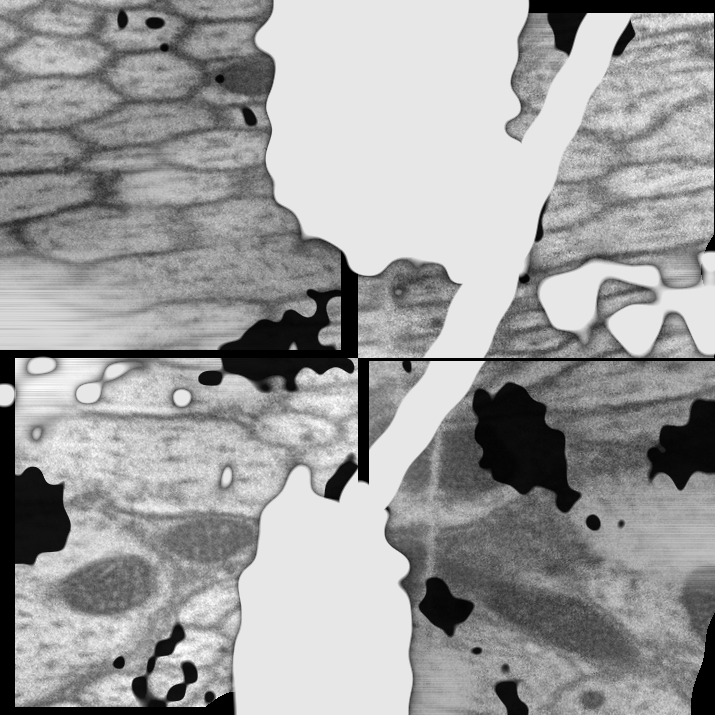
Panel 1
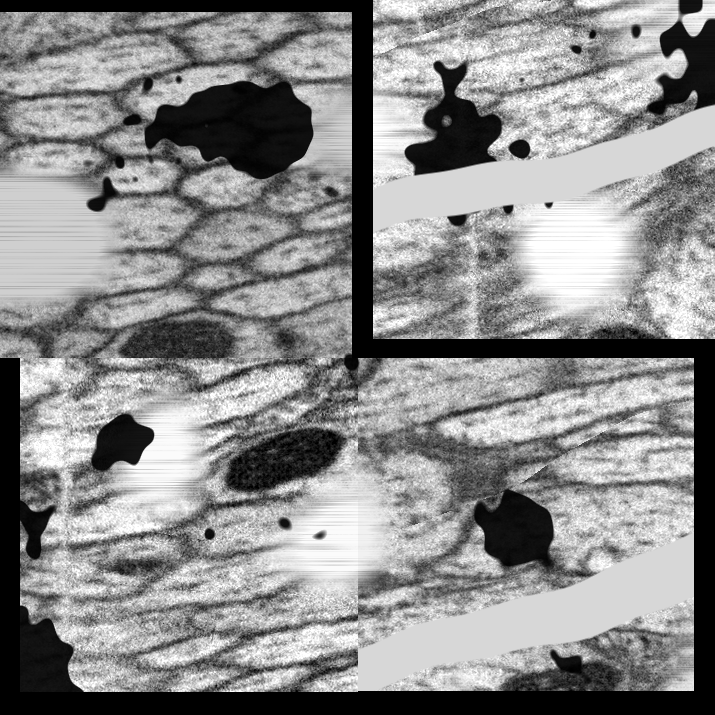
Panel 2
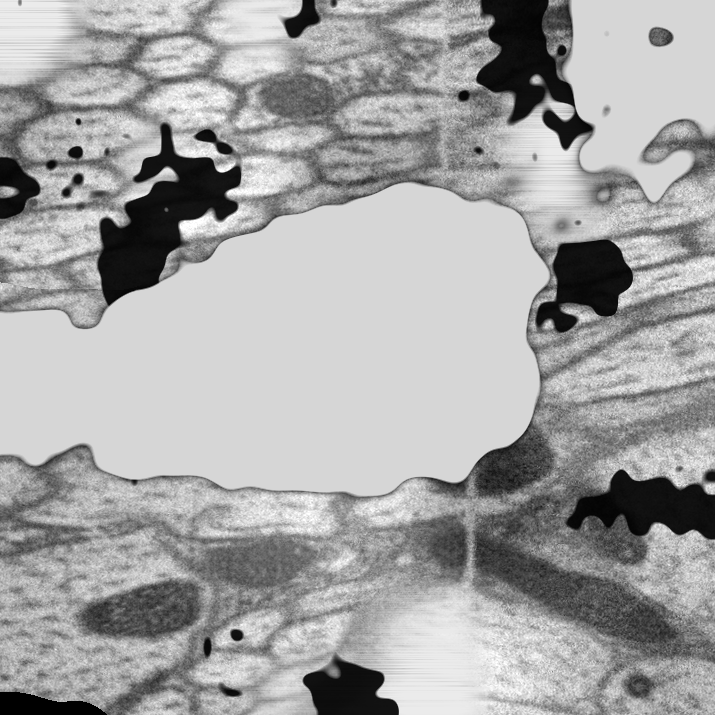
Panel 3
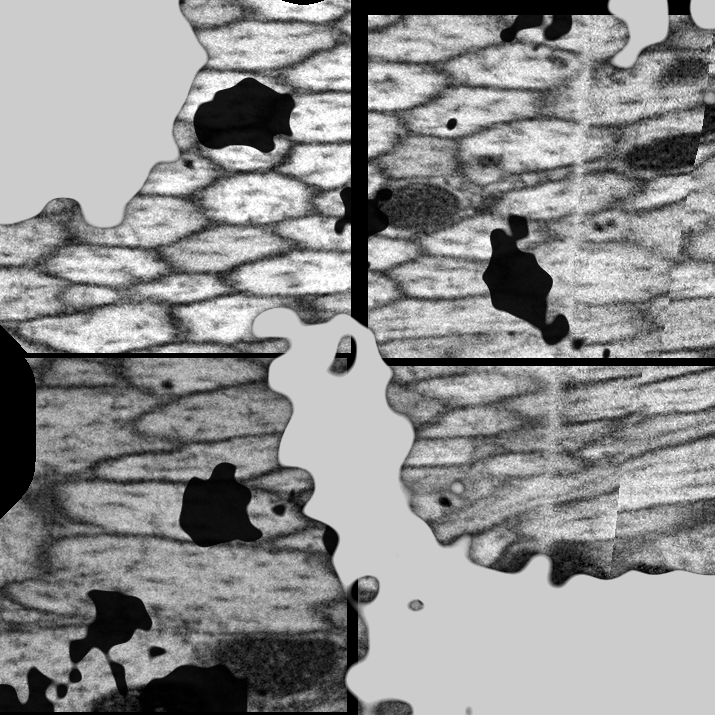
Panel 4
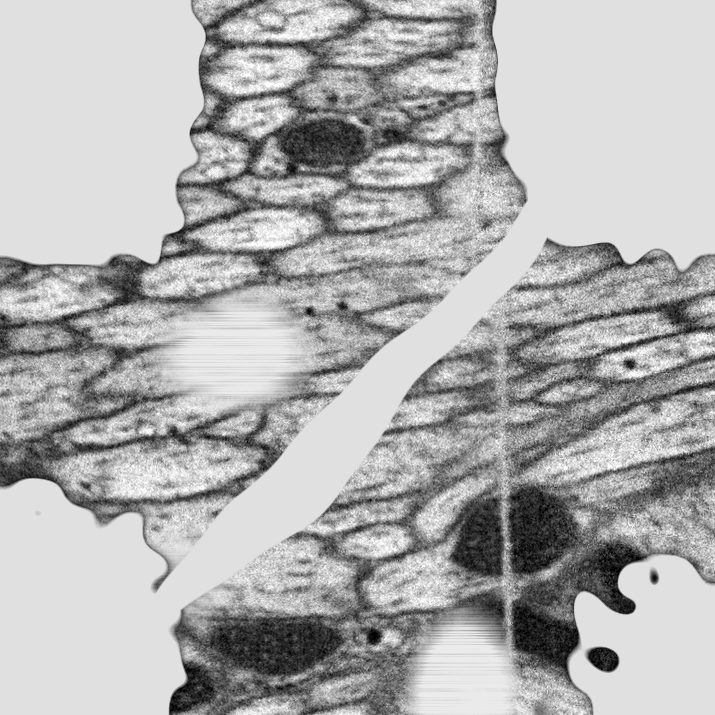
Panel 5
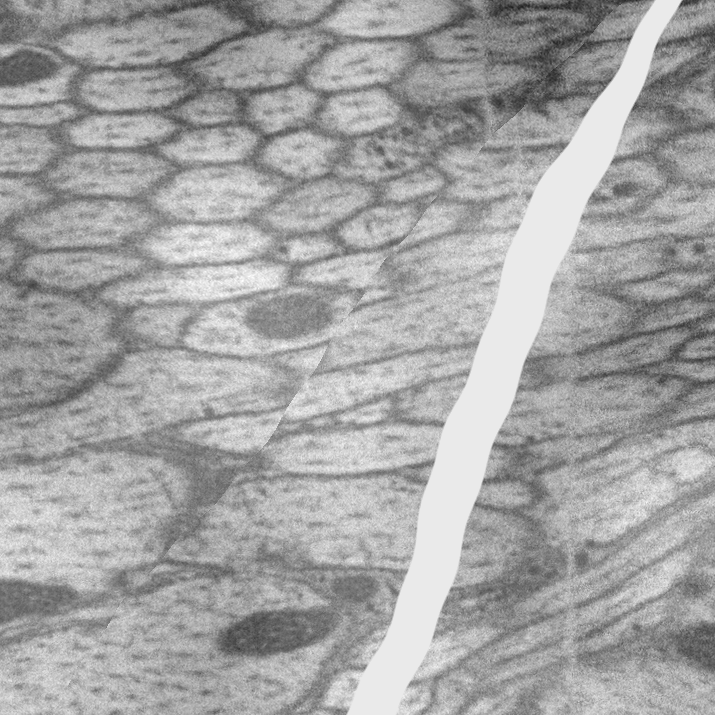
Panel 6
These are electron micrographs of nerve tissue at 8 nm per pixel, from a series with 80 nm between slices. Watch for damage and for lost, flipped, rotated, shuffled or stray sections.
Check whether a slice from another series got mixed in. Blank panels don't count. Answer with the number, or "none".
none

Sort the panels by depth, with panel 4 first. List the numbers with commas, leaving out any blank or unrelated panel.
4, 5, 3, 1, 6, 2

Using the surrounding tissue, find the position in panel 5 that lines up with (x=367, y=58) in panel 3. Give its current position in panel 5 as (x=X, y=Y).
(x=399, y=108)

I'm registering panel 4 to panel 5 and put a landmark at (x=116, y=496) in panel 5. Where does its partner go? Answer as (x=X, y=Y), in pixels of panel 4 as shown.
(x=173, y=531)

